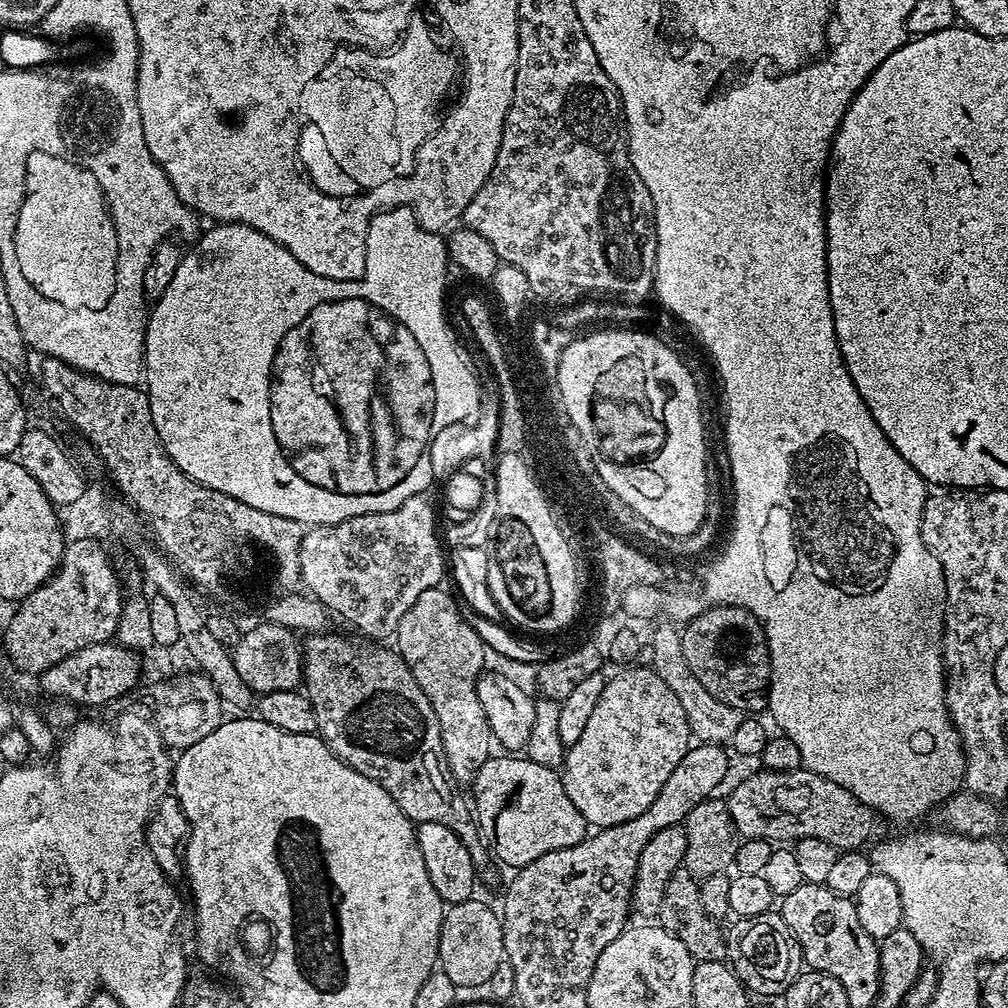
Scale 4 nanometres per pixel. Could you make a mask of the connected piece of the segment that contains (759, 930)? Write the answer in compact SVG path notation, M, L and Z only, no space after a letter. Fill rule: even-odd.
M779 911L763 912L749 920L737 919L735 923L736 925L726 932L726 960L732 971L753 997L783 997L784 991L794 983L802 971L802 957Z

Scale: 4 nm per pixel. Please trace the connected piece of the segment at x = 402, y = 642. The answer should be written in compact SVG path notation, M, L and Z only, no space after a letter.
M438 587L418 594L418 602L414 602L414 606L402 614L402 622L398 622L394 648L414 674L438 718L444 763L448 765L451 779L457 785L468 786L494 752L492 731L476 693L476 681L486 668L486 645L470 630L466 618L458 614L456 596L444 591Z

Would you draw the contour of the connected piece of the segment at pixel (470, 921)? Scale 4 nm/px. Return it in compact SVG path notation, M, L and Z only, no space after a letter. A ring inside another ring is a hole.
M476 896L445 909L437 961L440 970L456 987L485 987L498 964L505 958L503 919L497 911L495 913Z

